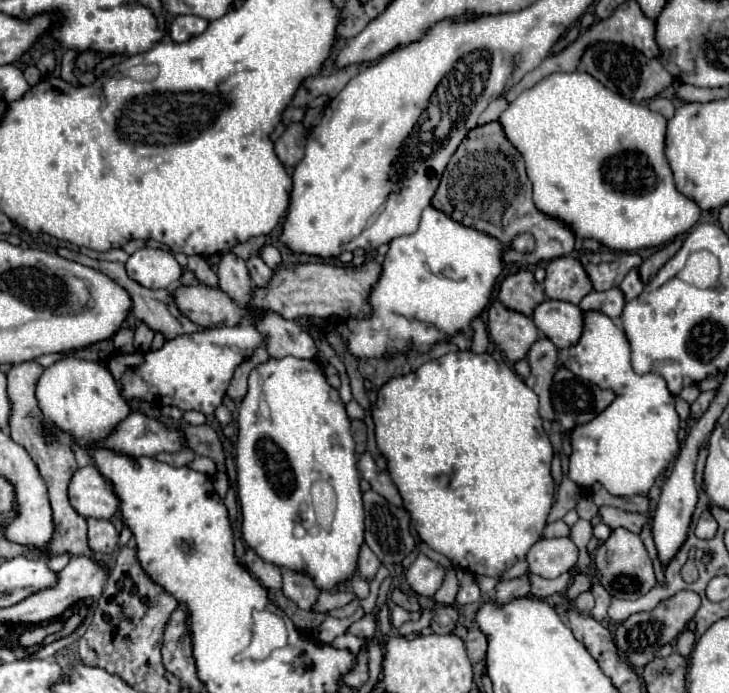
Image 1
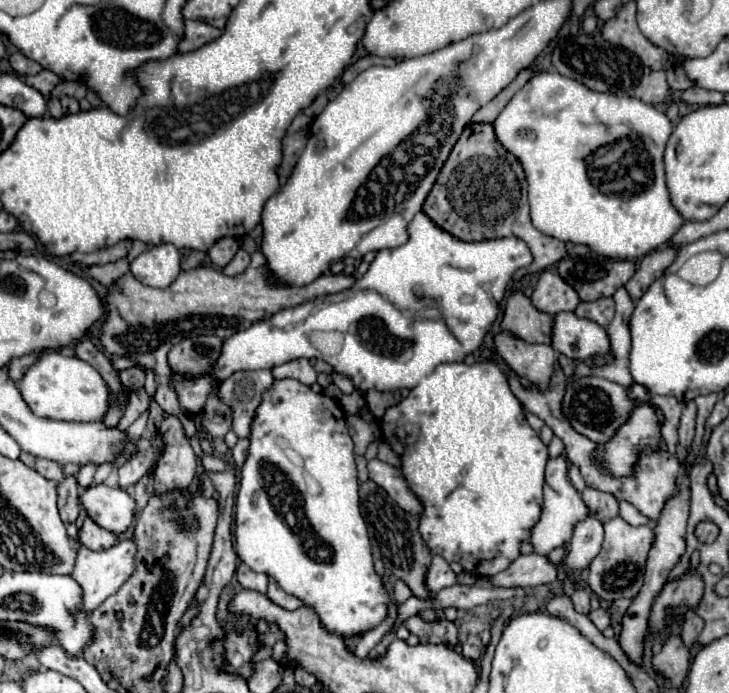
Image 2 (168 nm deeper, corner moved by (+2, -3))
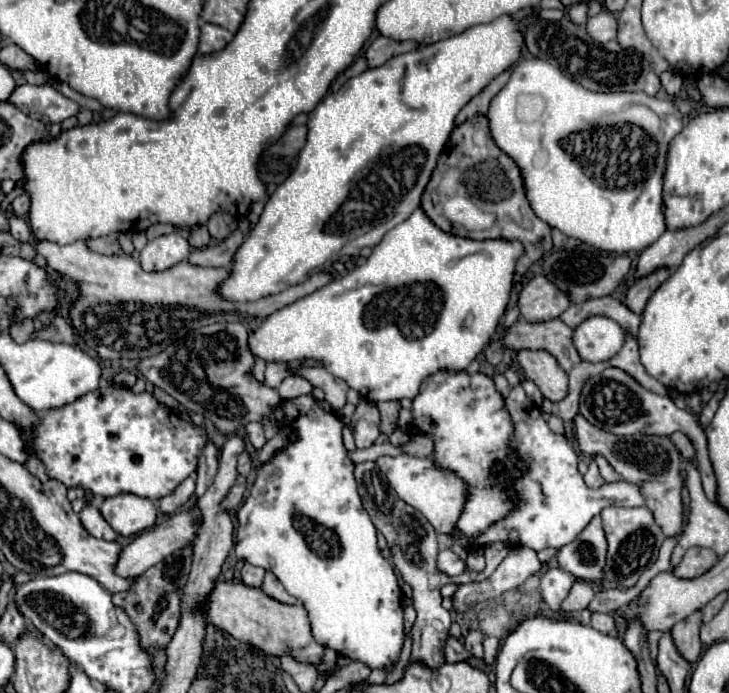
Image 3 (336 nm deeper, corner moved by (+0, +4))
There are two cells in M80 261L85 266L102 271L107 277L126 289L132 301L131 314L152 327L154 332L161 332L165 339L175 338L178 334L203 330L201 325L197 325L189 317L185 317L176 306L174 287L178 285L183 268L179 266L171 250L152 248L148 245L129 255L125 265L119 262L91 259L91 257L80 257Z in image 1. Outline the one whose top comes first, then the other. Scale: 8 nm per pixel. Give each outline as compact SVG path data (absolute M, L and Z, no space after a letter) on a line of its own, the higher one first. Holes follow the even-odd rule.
M149 245L129 255L125 268L130 279L153 290L176 287L183 272L171 250Z
M80 257L80 261L82 261L85 266L93 267L98 271L102 271L102 273L106 274L107 277L110 277L110 279L116 281L118 285L121 285L122 288L126 289L126 292L130 295L132 301L131 314L138 318L138 320L141 320L141 322L152 327L154 332L161 332L165 339L175 338L178 334L189 334L203 330L201 325L193 323L189 317L185 317L185 315L180 312L180 309L176 306L174 287L157 290L147 289L147 287L139 285L139 283L130 279L130 276L127 275L125 265L119 262L112 263L111 261L91 259L91 257Z

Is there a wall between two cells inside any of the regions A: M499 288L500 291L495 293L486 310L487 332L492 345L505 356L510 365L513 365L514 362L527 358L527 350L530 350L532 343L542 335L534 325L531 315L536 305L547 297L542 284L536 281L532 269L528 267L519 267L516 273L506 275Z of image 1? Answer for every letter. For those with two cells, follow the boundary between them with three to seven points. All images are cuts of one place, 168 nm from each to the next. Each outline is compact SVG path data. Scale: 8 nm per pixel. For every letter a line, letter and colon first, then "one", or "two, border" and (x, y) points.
A: two, border (495, 297), (509, 308), (530, 316)

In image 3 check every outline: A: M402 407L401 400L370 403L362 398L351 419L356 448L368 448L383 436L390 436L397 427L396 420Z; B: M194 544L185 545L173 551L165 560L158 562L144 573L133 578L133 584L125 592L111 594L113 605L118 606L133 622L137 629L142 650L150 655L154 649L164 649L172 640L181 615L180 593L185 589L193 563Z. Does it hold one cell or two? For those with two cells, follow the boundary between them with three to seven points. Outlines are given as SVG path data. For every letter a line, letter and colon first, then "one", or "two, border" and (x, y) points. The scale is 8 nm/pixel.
A: two, border (375, 403), (375, 407), (380, 415), (380, 430), (383, 435)
B: one

